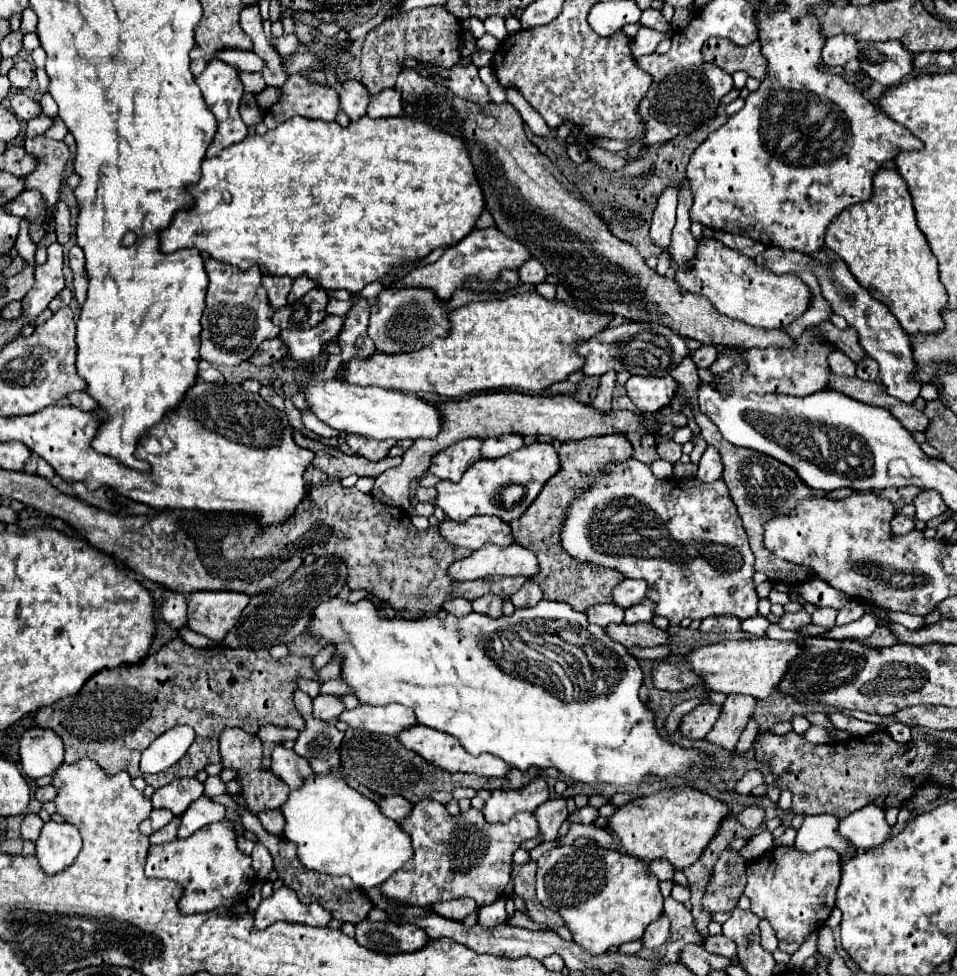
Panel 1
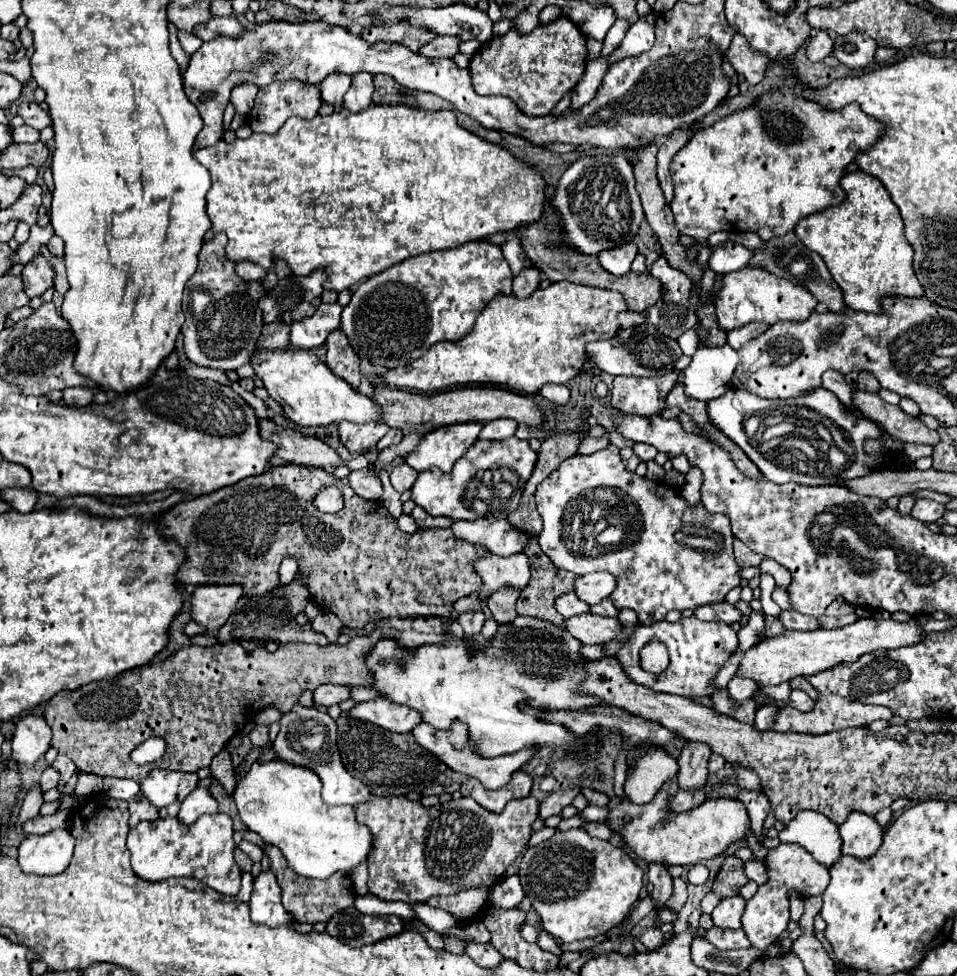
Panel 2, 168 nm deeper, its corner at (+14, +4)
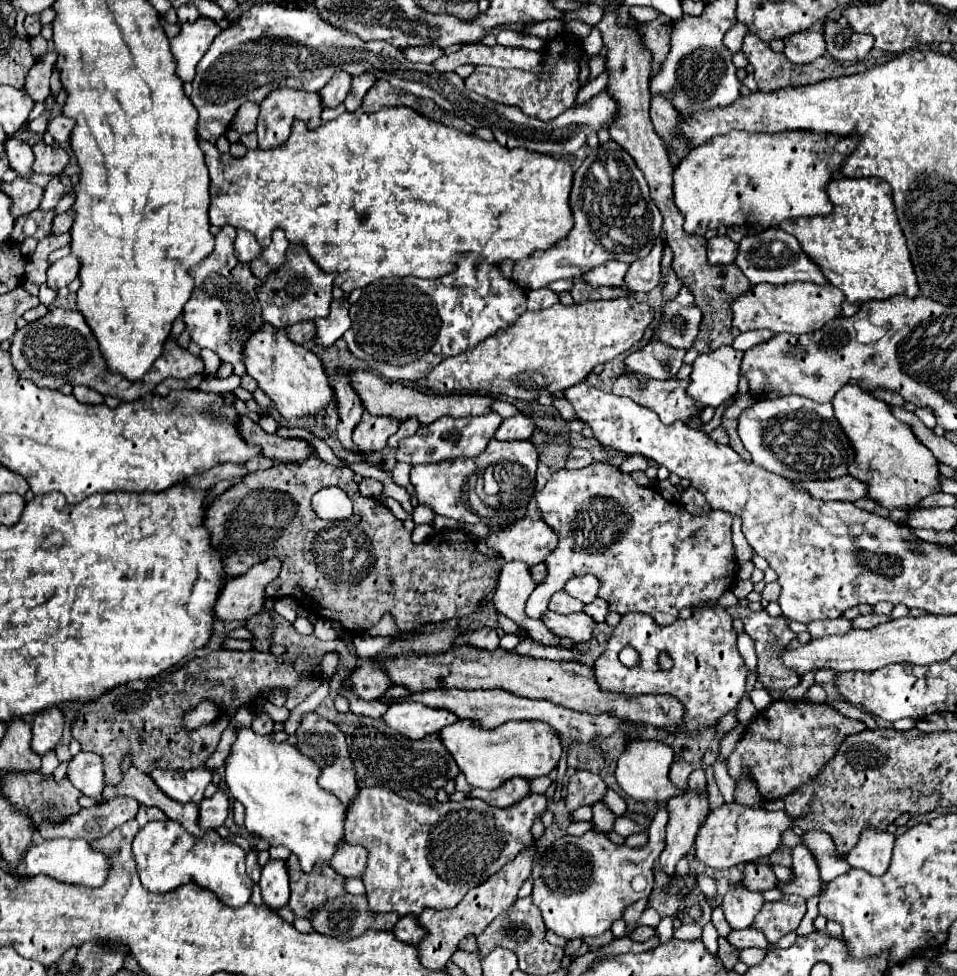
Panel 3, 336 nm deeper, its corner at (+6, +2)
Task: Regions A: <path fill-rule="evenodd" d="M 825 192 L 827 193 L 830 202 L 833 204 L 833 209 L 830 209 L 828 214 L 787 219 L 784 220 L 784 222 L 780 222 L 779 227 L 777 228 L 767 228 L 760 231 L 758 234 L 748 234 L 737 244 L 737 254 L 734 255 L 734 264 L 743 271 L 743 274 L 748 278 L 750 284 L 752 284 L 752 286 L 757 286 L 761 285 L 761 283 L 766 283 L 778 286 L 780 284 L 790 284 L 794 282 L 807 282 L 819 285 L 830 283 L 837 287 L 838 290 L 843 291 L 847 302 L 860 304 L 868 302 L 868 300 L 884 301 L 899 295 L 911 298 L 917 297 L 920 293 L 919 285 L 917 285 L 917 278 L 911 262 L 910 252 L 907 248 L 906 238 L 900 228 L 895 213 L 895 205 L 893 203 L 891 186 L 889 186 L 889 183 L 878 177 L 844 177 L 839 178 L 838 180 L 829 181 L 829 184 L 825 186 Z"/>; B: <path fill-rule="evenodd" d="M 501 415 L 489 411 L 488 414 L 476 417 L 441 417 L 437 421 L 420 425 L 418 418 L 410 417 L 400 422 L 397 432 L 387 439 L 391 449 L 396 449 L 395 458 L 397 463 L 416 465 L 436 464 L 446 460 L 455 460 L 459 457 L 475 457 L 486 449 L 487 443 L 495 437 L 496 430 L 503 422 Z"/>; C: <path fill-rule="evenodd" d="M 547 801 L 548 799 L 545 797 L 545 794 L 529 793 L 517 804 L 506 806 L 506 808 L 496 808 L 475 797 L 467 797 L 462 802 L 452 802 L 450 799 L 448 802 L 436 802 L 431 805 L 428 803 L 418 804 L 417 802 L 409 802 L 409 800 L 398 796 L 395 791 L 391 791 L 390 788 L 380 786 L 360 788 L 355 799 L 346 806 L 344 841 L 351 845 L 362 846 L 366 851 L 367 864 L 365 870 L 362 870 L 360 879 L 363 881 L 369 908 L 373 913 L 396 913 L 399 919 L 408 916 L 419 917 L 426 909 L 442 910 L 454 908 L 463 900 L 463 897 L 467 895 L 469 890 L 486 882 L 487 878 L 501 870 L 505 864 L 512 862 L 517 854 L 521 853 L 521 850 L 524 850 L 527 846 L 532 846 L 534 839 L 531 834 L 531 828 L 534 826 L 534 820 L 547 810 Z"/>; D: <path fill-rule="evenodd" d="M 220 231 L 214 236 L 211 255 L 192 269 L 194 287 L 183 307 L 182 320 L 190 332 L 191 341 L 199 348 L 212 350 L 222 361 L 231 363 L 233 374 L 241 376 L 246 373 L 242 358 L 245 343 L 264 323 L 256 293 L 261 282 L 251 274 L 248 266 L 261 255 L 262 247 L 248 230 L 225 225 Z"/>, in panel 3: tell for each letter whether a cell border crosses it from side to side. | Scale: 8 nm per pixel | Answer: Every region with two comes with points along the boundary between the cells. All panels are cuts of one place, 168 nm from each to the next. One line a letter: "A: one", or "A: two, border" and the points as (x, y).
A: two, border (777, 227), (790, 233), (796, 239), (802, 251), (819, 268), (828, 282)
B: two, border (420, 425), (411, 435), (404, 437), (396, 445), (396, 448)
C: one
D: two, border (236, 229), (233, 249), (236, 257), (247, 264)

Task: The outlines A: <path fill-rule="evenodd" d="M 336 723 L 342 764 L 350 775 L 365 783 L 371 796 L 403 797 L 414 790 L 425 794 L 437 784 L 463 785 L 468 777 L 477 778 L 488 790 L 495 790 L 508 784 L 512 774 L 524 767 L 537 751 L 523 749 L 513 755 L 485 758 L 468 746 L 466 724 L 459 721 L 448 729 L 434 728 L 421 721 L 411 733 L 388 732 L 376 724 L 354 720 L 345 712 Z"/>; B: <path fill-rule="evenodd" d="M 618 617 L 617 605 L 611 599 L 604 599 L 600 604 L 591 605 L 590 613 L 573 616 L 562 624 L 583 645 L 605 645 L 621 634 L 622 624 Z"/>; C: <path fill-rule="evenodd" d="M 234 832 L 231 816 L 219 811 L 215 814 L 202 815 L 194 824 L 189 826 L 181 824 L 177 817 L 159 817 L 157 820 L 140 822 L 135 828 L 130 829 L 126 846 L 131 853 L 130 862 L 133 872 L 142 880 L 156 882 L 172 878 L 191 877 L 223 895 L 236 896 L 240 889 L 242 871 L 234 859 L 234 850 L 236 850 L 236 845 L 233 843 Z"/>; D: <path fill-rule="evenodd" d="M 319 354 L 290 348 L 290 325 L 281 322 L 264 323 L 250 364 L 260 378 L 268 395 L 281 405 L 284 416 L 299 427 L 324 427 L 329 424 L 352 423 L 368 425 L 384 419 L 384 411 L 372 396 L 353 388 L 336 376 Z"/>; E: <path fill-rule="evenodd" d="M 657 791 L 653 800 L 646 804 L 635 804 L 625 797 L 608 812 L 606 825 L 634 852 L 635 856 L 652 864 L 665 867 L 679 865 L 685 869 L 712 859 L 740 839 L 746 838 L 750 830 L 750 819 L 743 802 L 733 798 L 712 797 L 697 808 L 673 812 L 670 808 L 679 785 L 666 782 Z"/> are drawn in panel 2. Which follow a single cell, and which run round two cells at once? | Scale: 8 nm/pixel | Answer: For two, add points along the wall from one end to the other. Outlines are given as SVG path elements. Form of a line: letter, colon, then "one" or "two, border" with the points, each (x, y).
A: two, border (411, 733), (413, 739), (422, 747), (433, 753), (450, 769), (463, 773), (467, 777)
B: two, border (590, 613), (593, 612), (598, 615), (617, 618)
C: one
D: two, border (289, 348), (279, 350), (260, 348), (257, 350)
E: one

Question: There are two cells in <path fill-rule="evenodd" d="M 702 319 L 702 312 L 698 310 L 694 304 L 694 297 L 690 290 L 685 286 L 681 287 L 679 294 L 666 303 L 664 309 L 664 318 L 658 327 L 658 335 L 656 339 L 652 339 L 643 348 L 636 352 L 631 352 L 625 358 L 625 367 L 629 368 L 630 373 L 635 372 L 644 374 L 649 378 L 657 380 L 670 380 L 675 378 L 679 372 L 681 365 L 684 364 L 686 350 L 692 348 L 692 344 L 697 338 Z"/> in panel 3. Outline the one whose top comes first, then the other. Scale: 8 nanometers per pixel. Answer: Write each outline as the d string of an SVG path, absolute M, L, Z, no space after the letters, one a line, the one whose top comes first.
M683 286L674 300L666 303L657 338L666 346L686 351L697 338L701 319L702 312L694 304L693 295Z
M656 338L636 352L629 353L624 365L629 368L630 373L644 374L657 380L670 380L676 377L684 364L685 354L683 349L666 346Z

